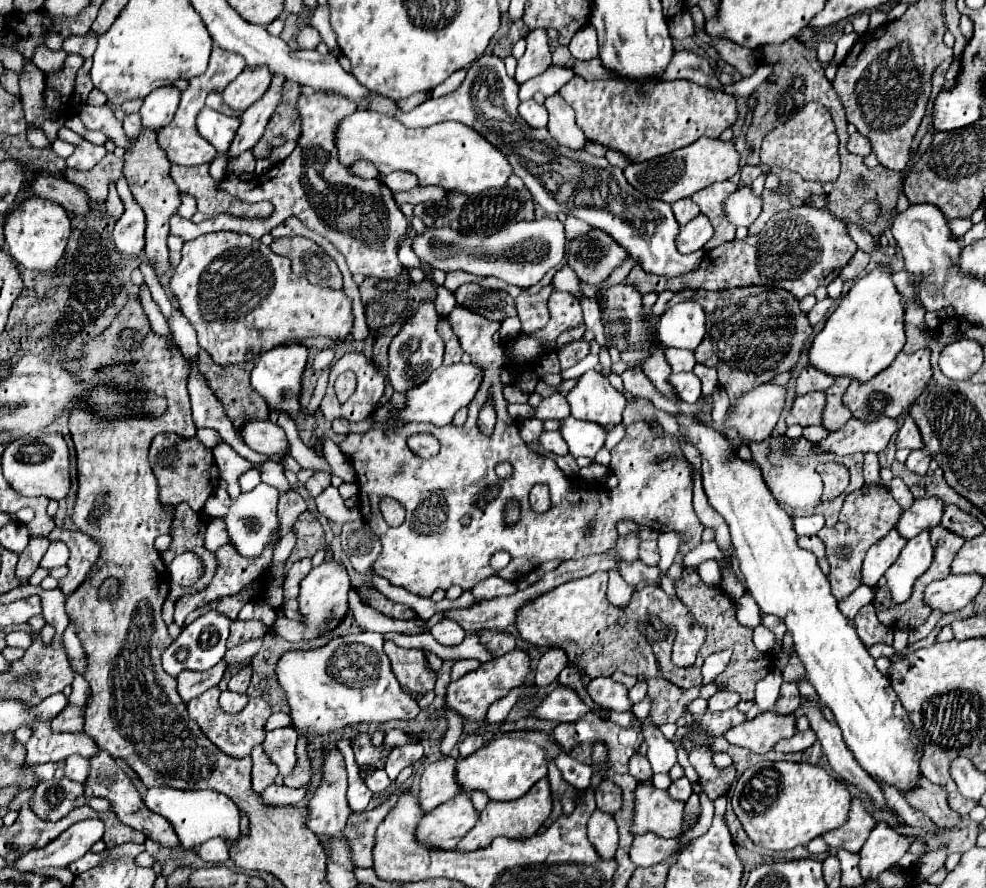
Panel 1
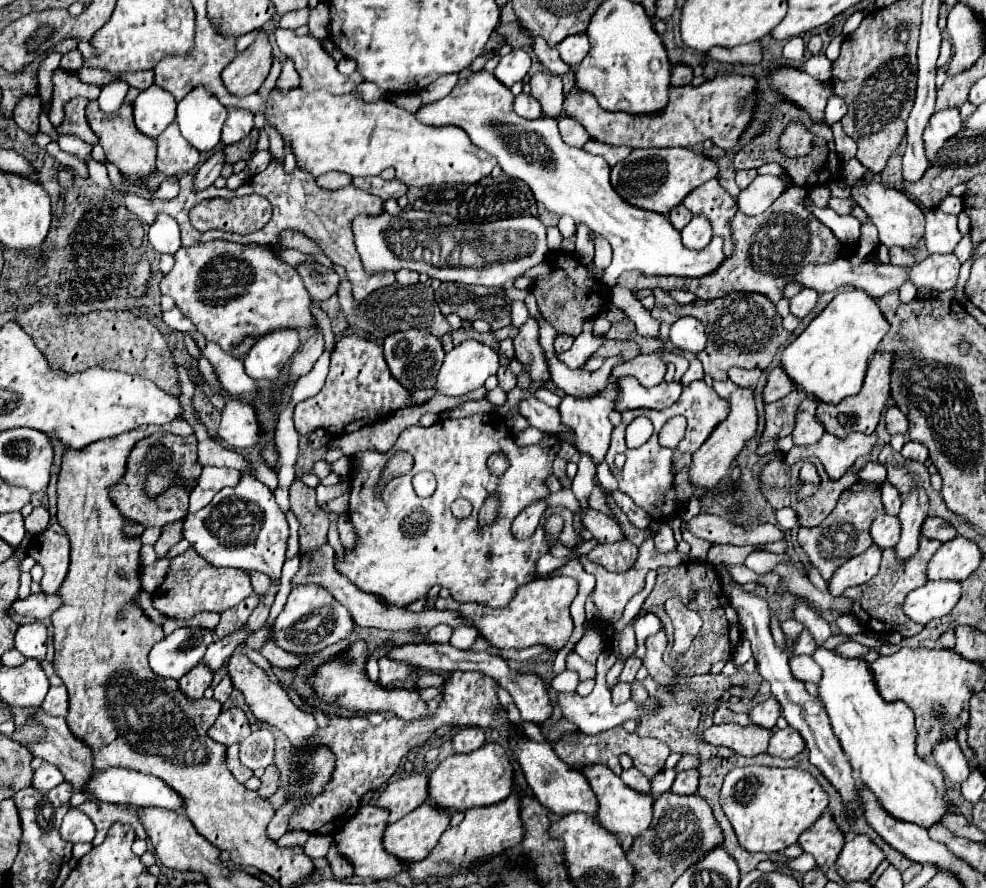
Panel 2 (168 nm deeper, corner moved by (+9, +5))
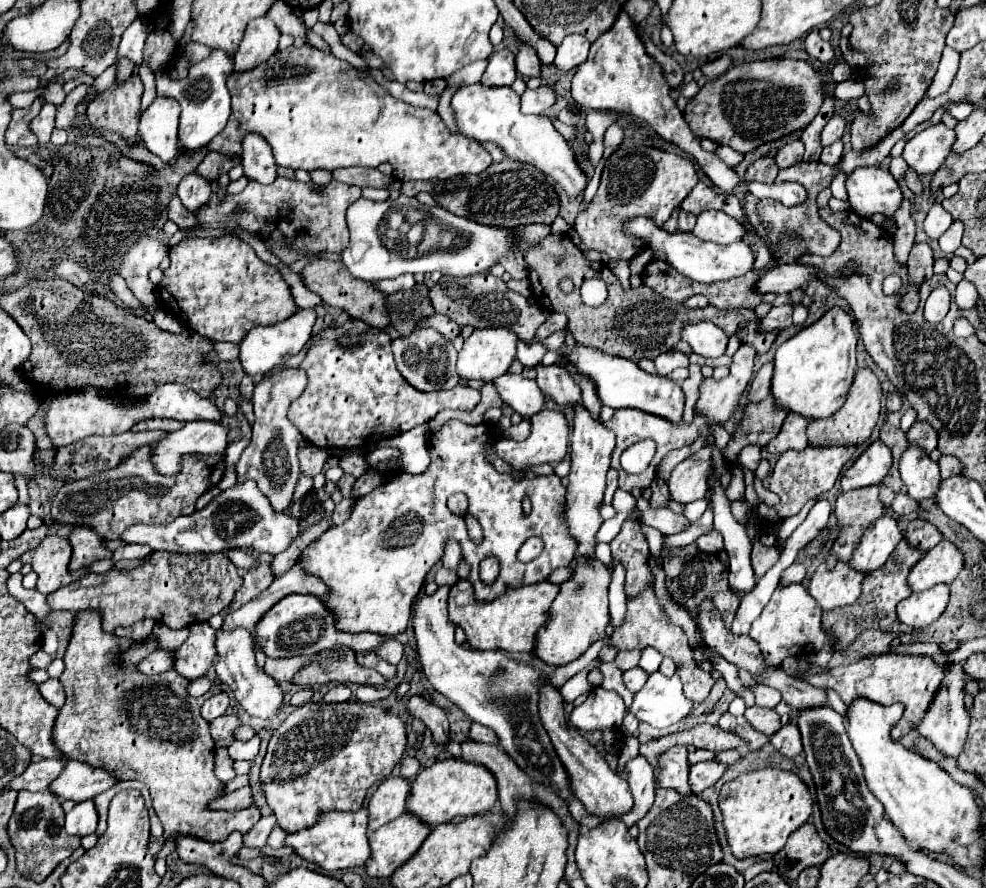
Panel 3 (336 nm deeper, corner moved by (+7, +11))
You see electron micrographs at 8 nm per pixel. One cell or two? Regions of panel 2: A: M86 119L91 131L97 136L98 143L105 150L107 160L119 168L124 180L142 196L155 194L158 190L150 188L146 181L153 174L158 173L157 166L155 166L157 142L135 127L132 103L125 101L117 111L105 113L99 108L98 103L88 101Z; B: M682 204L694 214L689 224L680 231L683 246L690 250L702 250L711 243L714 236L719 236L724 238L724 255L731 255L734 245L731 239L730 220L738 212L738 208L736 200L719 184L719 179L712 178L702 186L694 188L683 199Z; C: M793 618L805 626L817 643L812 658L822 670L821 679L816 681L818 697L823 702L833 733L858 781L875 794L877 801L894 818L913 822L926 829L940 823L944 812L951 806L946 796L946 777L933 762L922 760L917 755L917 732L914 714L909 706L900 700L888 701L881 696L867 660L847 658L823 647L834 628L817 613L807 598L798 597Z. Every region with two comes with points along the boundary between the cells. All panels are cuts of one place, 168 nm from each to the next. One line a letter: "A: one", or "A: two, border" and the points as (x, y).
A: one
B: two, border (694, 215), (701, 214), (708, 219), (713, 236)
C: one

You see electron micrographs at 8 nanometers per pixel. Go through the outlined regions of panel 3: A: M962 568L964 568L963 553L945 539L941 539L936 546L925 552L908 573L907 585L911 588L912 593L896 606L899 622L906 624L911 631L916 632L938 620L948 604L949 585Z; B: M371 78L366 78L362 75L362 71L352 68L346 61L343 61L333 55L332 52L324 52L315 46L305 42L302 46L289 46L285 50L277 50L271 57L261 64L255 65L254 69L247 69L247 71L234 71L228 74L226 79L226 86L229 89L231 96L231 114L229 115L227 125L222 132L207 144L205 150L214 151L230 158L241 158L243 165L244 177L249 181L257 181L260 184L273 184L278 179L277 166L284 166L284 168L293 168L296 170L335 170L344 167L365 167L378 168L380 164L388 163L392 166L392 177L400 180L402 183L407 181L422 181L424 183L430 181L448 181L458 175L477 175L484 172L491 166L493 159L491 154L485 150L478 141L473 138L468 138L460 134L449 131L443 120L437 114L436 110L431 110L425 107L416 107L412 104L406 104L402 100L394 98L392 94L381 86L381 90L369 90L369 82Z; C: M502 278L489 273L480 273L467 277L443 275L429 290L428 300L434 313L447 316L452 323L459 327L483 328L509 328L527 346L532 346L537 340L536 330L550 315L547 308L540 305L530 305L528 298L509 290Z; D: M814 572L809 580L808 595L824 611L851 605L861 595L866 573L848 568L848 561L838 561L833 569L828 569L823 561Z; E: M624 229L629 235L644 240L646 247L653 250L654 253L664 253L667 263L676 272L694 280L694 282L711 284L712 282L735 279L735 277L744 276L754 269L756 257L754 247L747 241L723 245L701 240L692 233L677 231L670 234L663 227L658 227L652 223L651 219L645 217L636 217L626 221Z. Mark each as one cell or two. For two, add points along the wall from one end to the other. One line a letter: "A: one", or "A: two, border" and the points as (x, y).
A: two, border (948, 585), (946, 583), (937, 583), (932, 587), (912, 593)
B: two, border (241, 157), (242, 139), (248, 133), (254, 132), (269, 144), (271, 154), (278, 165)
C: one
D: one
E: one

